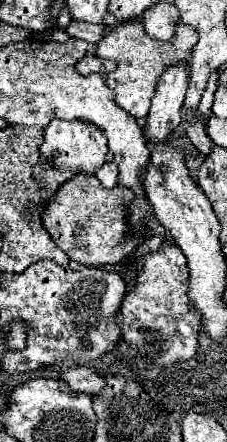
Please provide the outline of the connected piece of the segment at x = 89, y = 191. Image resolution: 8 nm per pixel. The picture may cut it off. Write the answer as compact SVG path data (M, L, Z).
M75 175L71 181L61 185L57 195L43 209L43 225L53 237L55 245L63 249L69 259L85 265L85 267L103 267L103 265L119 265L127 259L135 247L141 243L141 237L151 237L151 231L131 235L127 205L135 199L131 189L117 185L113 189L105 189L95 175Z

